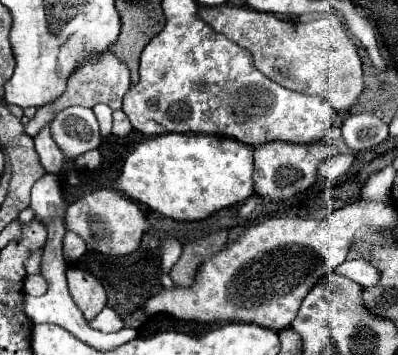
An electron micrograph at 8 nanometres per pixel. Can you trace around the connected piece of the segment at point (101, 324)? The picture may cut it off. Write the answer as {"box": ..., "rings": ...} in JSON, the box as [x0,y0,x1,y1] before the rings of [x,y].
{"box":[88,307,124,333],"rings":[[[104,307],[94,319],[88,319],[88,325],[92,329],[98,329],[98,331],[104,331],[104,333],[112,333],[112,331],[120,331],[124,327],[122,319],[110,309],[110,307]]]}

